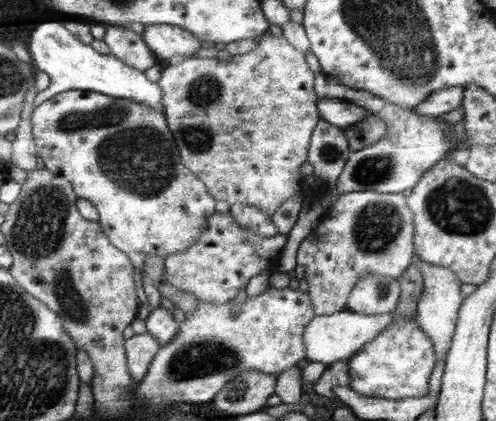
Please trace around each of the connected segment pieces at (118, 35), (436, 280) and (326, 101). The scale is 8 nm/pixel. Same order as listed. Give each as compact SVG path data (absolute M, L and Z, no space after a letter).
M110 25L105 41L113 48L114 55L142 72L156 64L156 56L145 39L127 26Z
M417 258L413 264L416 264L420 268L424 279L423 295L417 302L415 321L424 330L430 342L433 343L436 360L441 360L441 358L448 356L448 352L451 349L455 330L457 330L457 323L459 322L459 310L462 309L463 302L465 302L466 296L461 291L463 282L450 268L442 268L442 266L419 262Z
M319 97L317 106L319 108L318 114L321 114L321 120L325 120L325 122L342 130L371 116L370 111L364 107L338 98Z

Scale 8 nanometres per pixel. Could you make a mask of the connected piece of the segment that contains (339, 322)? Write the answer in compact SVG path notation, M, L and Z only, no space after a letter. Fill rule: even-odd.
M346 310L328 316L315 316L305 330L305 340L303 340L307 359L325 365L338 361L348 361L355 354L361 352L363 346L379 336L393 322L394 315L394 311L388 314L367 315Z

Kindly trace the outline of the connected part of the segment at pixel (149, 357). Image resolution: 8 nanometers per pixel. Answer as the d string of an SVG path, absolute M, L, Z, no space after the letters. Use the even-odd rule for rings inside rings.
M148 332L133 335L125 342L129 352L130 374L133 374L136 382L140 382L149 372L150 365L153 364L161 345L158 338Z

